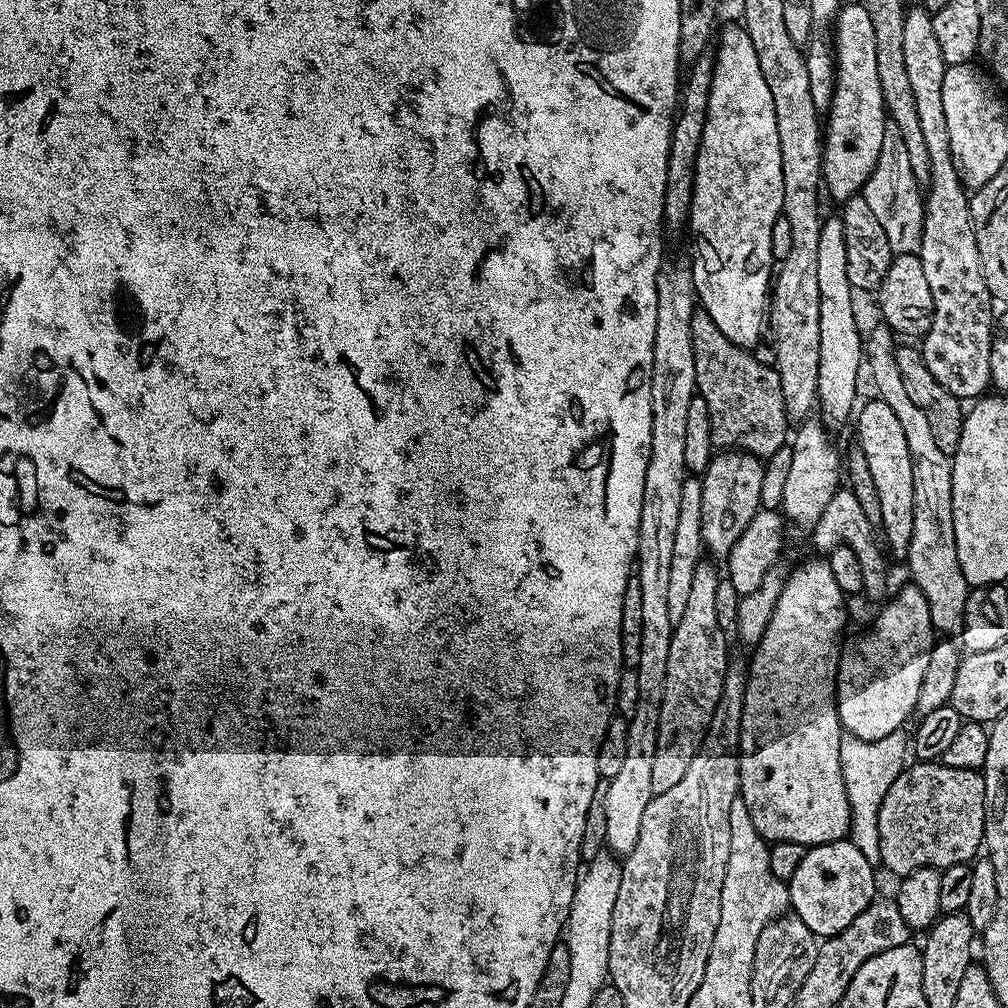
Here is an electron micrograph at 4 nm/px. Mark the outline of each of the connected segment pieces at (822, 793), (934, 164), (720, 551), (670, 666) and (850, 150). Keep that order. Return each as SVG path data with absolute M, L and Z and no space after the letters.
M827 559L808 560L801 568L791 569L785 579L784 589L778 598L778 606L774 606L774 614L770 618L770 626L766 626L766 634L762 634L759 644L755 645L752 665L747 665L748 685L744 691L744 709L742 710L742 726L740 727L740 790L739 795L746 802L746 810L750 810L750 819L758 834L769 842L798 842L805 846L825 844L835 840L843 840L849 835L852 826L852 815L846 794L846 782L842 776L842 754L840 753L840 715L836 709L836 668L840 665L842 639L840 631L846 625L846 595L839 589L837 579L828 565Z
M923 6L909 7L904 13L906 30L902 37L906 74L910 78L918 123L930 158L930 182L924 196L924 229L918 255L934 298L934 318L930 330L922 337L922 351L927 369L934 374L939 385L961 402L972 402L983 397L992 382L990 350L994 339L994 301L988 293L982 262L978 258L970 196L958 178L950 154L946 109L942 107L942 78L946 65L942 49L938 47L938 37L934 35L932 18L933 13L927 12Z
M724 450L713 455L712 460L708 463L708 469L703 472L700 480L702 486L702 538L709 557L726 558L730 554L734 542L738 542L738 538L742 538L742 530L746 530L746 526L750 526L750 518L754 518L754 514L761 511L763 473L764 464L761 457L751 456L748 452Z
M701 562L698 570L694 570L694 579L690 589L686 611L682 613L682 622L678 622L672 629L670 638L670 658L666 662L666 686L662 690L662 710L658 718L658 742L652 759L652 773L650 786L652 795L666 794L677 782L682 782L686 770L690 770L690 762L698 754L708 732L710 722L714 718L714 710L720 701L722 686L726 678L726 670L730 663L728 657L728 640L726 629L718 626L718 586L721 573L716 573L712 562Z
M863 3L847 4L837 11L834 21L836 85L826 110L826 123L822 128L820 162L823 191L827 195L829 192L837 202L849 200L863 189L876 168L886 135L886 113L882 86L878 86L878 62L874 51L874 25L871 24L870 14L866 14Z

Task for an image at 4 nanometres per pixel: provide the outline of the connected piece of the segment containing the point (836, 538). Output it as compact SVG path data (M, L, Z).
M841 487L834 494L834 498L830 498L830 506L826 506L826 510L822 510L822 518L815 528L811 529L810 536L812 536L813 542L824 550L843 546L857 555L858 563L862 568L862 579L865 583L863 595L867 596L869 600L880 602L889 595L888 564L884 561L885 549L881 545L881 549L876 545L877 533L870 526L870 522L866 520L864 511L858 506L858 501L849 487Z

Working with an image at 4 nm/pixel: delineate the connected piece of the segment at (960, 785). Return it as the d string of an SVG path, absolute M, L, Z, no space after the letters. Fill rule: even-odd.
M916 762L905 767L903 772L894 778L894 786L886 790L886 798L882 798L882 810L878 810L878 834L880 835L880 864L888 867L896 875L896 878L903 878L910 875L919 868L939 868L941 870L954 866L955 864L966 864L977 859L978 853L984 844L984 823L988 813L988 803L986 802L986 782L983 771L977 769L956 769L941 762Z

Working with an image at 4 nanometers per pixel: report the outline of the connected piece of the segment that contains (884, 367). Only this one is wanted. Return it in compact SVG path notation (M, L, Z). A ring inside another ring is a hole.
M880 323L872 334L866 337L866 360L871 365L875 381L878 382L880 391L879 399L894 410L898 423L906 434L906 446L910 446L910 462L914 470L914 534L910 538L906 563L912 571L911 583L926 594L926 602L930 606L930 618L933 629L940 634L956 634L964 626L964 611L966 610L966 598L970 591L970 585L962 574L962 566L958 562L958 546L954 542L954 518L952 517L952 457L942 454L934 442L933 431L926 420L926 414L918 406L914 406L913 400L906 394L905 383L898 372L895 362L895 351L898 347L894 339L894 333L885 323Z

